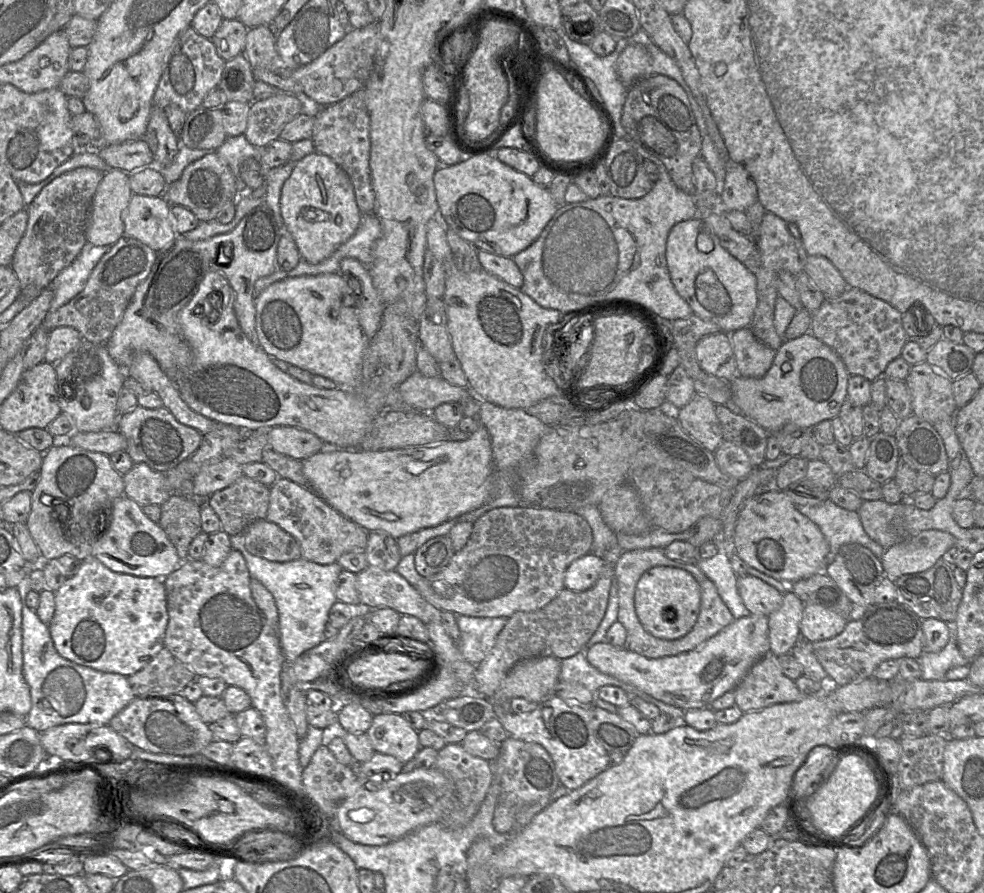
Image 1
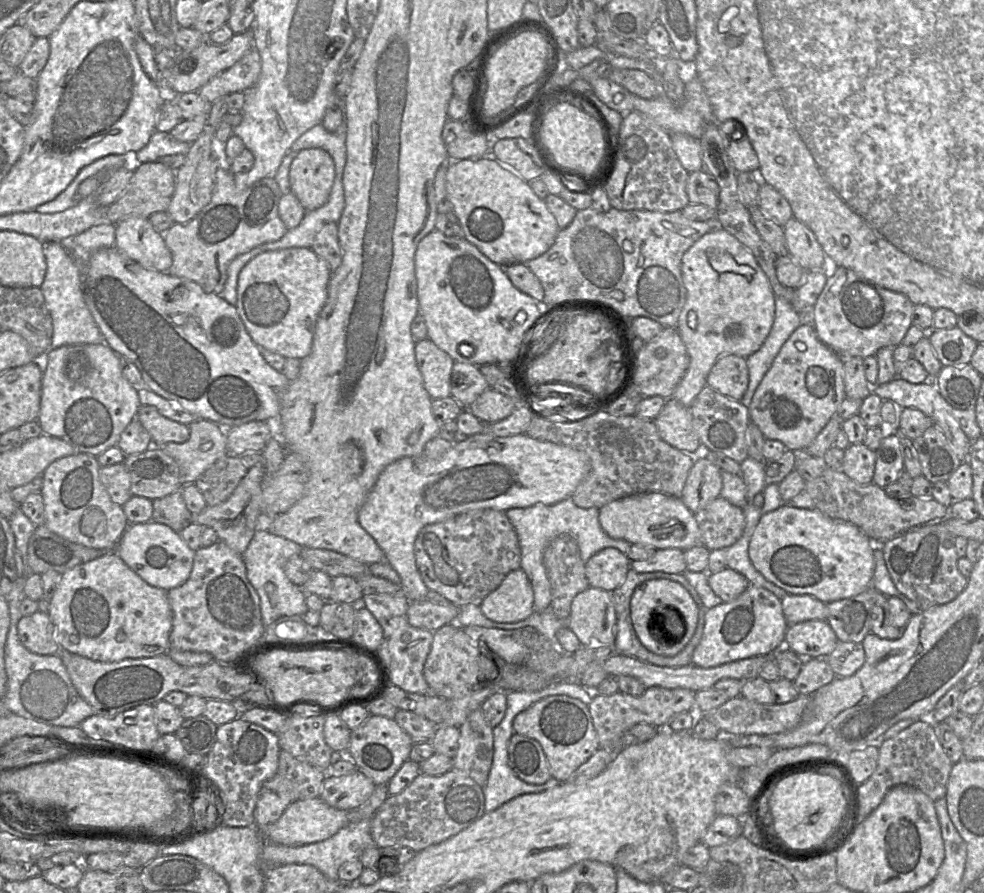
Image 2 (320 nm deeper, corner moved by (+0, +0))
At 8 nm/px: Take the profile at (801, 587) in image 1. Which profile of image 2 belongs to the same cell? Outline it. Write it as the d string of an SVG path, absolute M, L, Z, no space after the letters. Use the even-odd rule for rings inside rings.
M870 587L856 596L825 603L828 610L826 621L835 632L839 641L862 643L864 638L871 632L871 613L879 593L873 587Z

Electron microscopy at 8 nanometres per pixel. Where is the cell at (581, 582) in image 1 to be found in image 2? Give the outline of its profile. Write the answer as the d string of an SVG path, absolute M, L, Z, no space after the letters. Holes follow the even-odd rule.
M605 548L585 563L589 587L613 592L624 581L631 567L628 556L616 548Z

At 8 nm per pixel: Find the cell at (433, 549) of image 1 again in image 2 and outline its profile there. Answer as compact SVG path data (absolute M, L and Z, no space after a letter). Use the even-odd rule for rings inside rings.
M479 509L470 511L467 513L460 514L451 519L428 524L424 526L418 533L414 543L414 553L416 558L416 564L421 574L423 582L429 590L436 591L448 599L451 603L456 606L463 606L466 604L481 605L482 601L486 596L493 592L505 579L505 577L512 571L520 568L521 566L521 549L517 533L511 524L510 520L506 516L504 511L494 509Z

